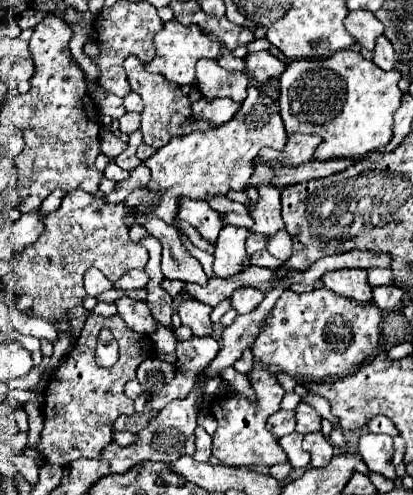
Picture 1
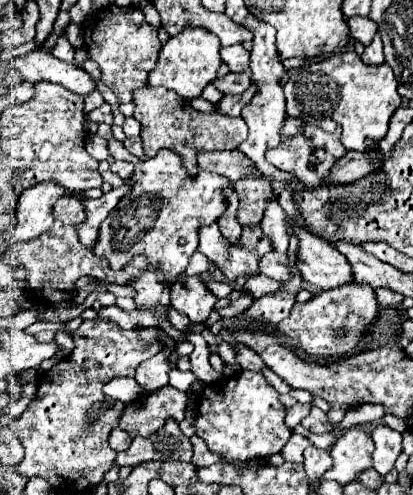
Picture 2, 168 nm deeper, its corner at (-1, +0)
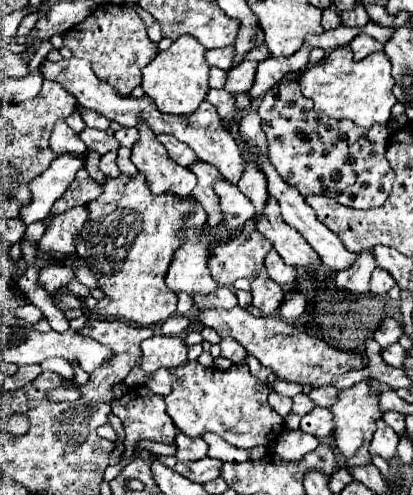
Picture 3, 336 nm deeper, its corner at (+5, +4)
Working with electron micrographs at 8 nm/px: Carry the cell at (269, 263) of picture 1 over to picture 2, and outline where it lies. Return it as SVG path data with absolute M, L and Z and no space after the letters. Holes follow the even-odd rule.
M268 252L264 258L260 258L260 272L284 282L290 278L290 268L288 268L288 258L286 254L278 254L278 252Z

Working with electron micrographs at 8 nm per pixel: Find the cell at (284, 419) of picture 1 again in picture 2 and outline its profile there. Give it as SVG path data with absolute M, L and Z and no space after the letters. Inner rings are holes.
M296 404L296 406L288 408L288 410L286 410L286 418L284 418L286 426L288 426L290 430L294 430L294 428L300 424L300 420L302 420L304 416L308 416L308 412L310 412L310 406L304 406L304 404Z

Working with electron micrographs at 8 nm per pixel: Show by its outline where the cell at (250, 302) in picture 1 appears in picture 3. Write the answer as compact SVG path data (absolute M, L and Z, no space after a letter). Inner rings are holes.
M220 286L214 294L202 294L200 298L194 298L194 306L196 308L220 308L220 310L230 310L230 308L234 308L236 304L238 304L238 300L236 300L236 294L230 290L230 288L226 288L226 286Z

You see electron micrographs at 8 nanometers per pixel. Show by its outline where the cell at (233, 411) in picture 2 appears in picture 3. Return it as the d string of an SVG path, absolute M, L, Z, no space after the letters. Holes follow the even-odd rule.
M186 362L186 366L176 366L170 368L172 372L172 392L164 396L166 402L166 412L174 420L174 426L186 434L186 436L202 436L204 432L216 432L222 436L226 442L238 448L256 448L256 446L270 446L278 434L284 428L282 416L278 416L270 404L268 404L268 394L270 386L258 382L246 364L234 364L230 370L218 370L218 368L204 368L198 362Z

